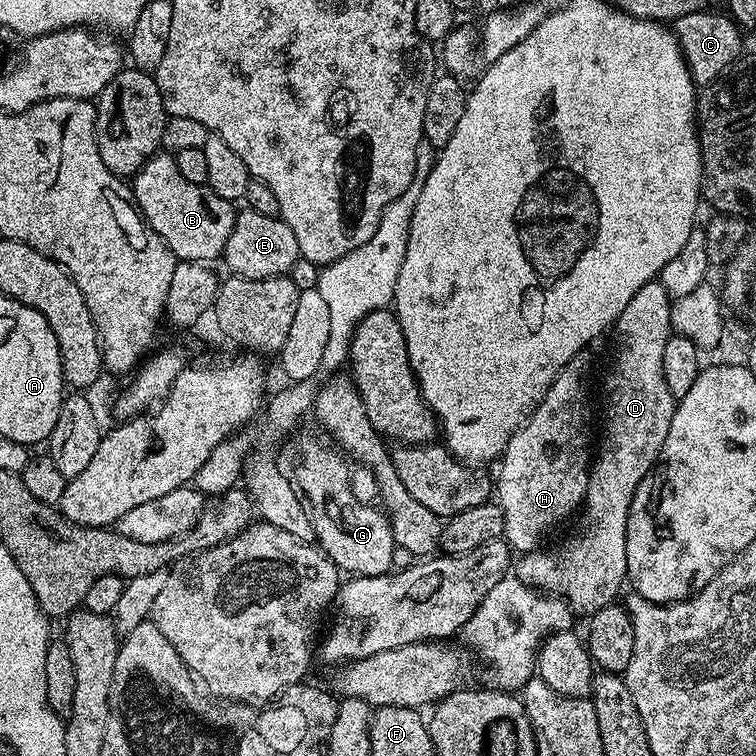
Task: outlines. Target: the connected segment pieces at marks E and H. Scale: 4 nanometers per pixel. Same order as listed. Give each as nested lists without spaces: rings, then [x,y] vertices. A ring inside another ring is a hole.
[[[250,207],[237,211],[234,230],[230,230],[230,238],[226,238],[222,257],[223,263],[228,263],[229,273],[251,280],[265,280],[285,275],[298,259],[301,259],[298,238],[294,238],[294,230],[290,230],[279,216],[258,214],[258,210]]]
[[[585,350],[574,354],[574,358],[570,358],[570,362],[566,362],[566,366],[562,366],[562,370],[554,378],[554,382],[550,386],[550,390],[546,390],[546,394],[542,398],[542,402],[532,411],[532,416],[526,421],[521,428],[510,438],[510,442],[506,446],[504,455],[498,461],[500,467],[500,477],[497,475],[494,480],[494,496],[498,501],[502,514],[504,515],[504,535],[503,539],[508,541],[508,547],[513,553],[523,554],[526,552],[535,552],[541,547],[544,535],[551,530],[555,524],[560,524],[572,511],[579,509],[584,503],[584,496],[588,493],[588,474],[590,471],[590,452],[588,456],[588,447],[593,447],[594,436],[592,440],[592,356],[591,351]]]

